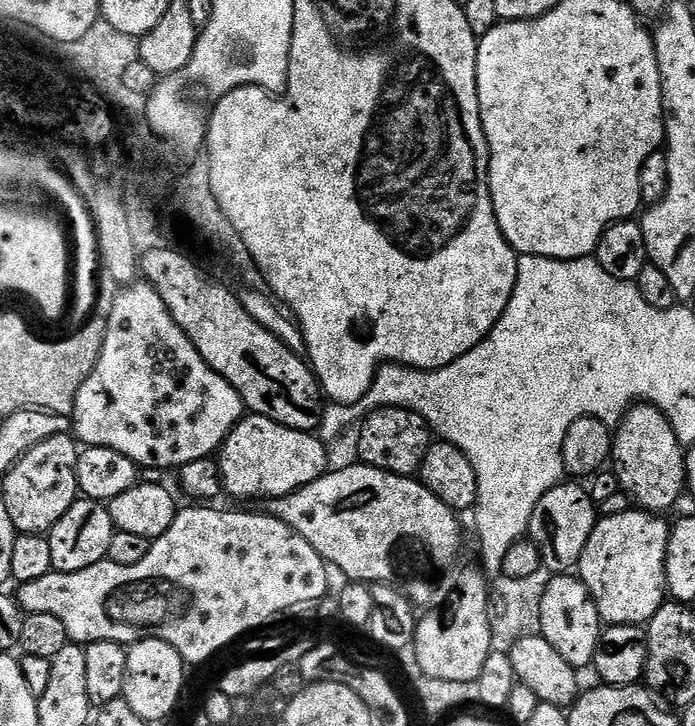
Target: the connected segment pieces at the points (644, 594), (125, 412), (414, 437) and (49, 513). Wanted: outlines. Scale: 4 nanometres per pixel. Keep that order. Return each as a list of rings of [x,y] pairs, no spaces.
[[[629,510],[622,514],[605,516],[597,519],[594,530],[586,542],[586,550],[582,550],[582,558],[578,565],[578,575],[596,603],[601,621],[609,624],[647,625],[654,614],[666,603],[667,578],[666,558],[670,524],[663,515],[643,510]]]
[[[135,282],[121,287],[118,292],[120,293],[113,298],[112,305],[108,308],[108,316],[106,315],[104,320],[104,341],[102,342],[102,350],[98,354],[98,362],[94,366],[94,370],[90,370],[86,382],[82,382],[82,386],[74,398],[70,428],[75,439],[81,445],[89,448],[102,446],[110,450],[118,450],[122,454],[126,454],[126,458],[133,460],[141,469],[172,468],[172,470],[179,470],[186,463],[194,462],[198,458],[212,456],[223,445],[225,438],[232,433],[232,427],[239,420],[244,419],[246,409],[242,398],[236,393],[234,386],[230,386],[230,382],[226,382],[226,378],[218,375],[204,361],[202,354],[198,354],[198,350],[190,342],[190,338],[178,326],[178,322],[174,322],[172,315],[168,313],[166,302],[160,297],[160,292],[157,288],[152,287],[147,282]]]
[[[373,408],[367,415],[356,436],[359,463],[381,468],[395,476],[415,477],[430,443],[430,429],[423,418],[404,408]]]
[[[71,435],[55,436],[46,438],[46,442],[38,442],[34,450],[30,450],[18,461],[14,467],[3,477],[4,480],[4,512],[8,520],[20,534],[47,534],[50,529],[70,510],[70,506],[78,498],[76,486],[76,458],[78,444]]]

